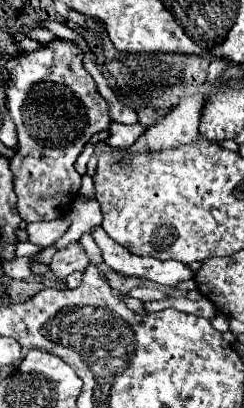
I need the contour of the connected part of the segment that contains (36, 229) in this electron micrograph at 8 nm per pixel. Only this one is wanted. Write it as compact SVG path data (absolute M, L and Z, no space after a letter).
M67 215L55 219L55 221L47 221L47 223L29 223L27 231L29 231L29 241L41 247L49 247L53 245L71 225L71 219Z

